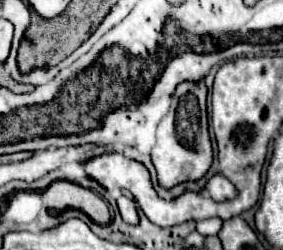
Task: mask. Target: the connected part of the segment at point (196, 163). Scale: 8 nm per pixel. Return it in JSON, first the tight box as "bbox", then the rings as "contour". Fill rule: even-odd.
{"bbox":[155,83,213,189],"contour":[[[181,83],[173,93],[171,109],[157,127],[155,143],[155,169],[159,185],[171,189],[177,183],[199,181],[205,177],[213,163],[213,145],[209,137],[207,107],[205,107],[207,87],[205,83]]]}

